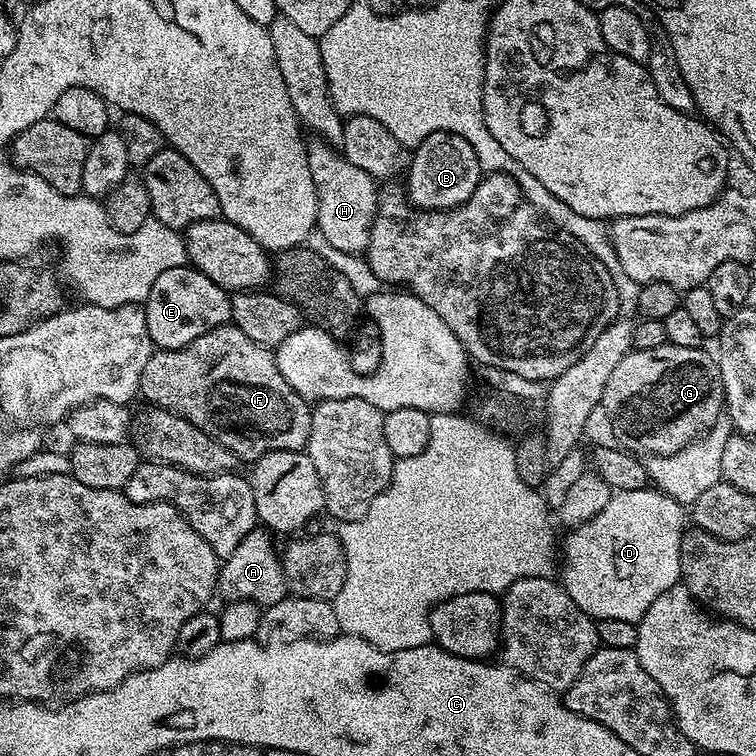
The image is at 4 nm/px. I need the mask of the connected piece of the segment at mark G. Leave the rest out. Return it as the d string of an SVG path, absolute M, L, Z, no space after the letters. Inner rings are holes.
M666 343L650 350L638 348L625 354L607 379L602 401L606 414L610 414L610 422L614 422L614 434L619 447L633 454L665 456L682 450L693 440L711 432L725 411L724 387L715 355L711 351L704 351L703 347L687 348Z

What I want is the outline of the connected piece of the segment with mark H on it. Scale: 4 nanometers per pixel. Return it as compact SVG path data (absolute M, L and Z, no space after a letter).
M320 138L307 145L310 174L316 191L316 228L318 236L336 252L360 252L368 247L370 230L376 217L378 184L366 170L358 170L335 147Z

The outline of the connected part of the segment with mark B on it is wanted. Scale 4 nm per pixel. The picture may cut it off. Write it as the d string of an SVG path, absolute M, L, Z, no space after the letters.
M435 132L417 144L411 153L412 165L408 168L408 203L414 208L438 212L465 204L479 186L482 173L478 156L466 138L453 132Z

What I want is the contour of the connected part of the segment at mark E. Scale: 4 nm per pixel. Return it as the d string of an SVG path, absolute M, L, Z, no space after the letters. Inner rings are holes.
M183 264L174 266L170 270L165 270L163 274L158 274L154 286L150 286L150 294L145 298L143 305L144 317L146 318L146 330L150 330L150 338L157 349L178 350L185 348L194 338L202 338L210 330L218 326L229 323L232 319L232 296L218 282L210 282L206 274L202 274L198 269Z

